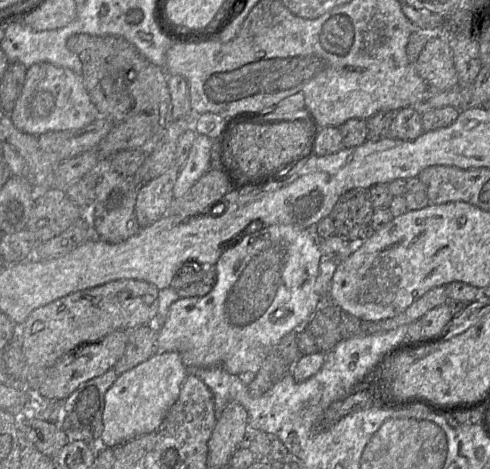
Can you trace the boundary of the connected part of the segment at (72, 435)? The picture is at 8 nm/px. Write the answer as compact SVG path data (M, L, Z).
M111 369L100 377L89 380L77 388L68 398L62 402L49 402L58 403L56 420L57 425L62 428L68 435L69 441L71 439L81 439L86 441L97 453L100 450L100 437L103 432L103 411L105 406L105 394L108 389L115 383L119 375Z

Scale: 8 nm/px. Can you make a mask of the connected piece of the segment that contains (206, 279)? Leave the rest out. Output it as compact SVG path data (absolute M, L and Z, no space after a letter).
M190 261L181 266L174 275L170 288L180 298L195 298L207 295L216 282L215 267L203 266Z

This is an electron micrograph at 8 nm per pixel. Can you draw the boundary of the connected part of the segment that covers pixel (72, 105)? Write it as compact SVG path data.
M40 62L27 68L22 92L9 115L20 131L40 135L49 131L83 128L95 121L99 112L87 92L82 74Z

